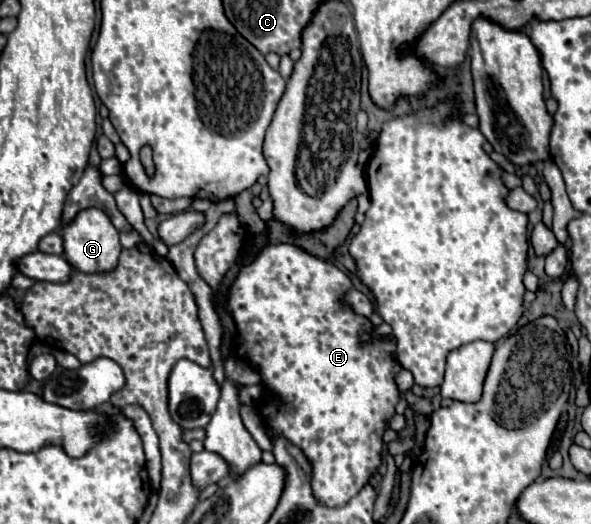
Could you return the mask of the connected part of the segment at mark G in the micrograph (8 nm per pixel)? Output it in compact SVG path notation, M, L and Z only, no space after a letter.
M98 208L80 210L74 216L74 220L64 226L62 238L64 238L66 260L76 270L92 274L92 272L108 272L108 270L116 268L122 246L120 246L120 240L118 240L118 230L114 228L114 224L108 220L108 216L102 210L98 210Z

